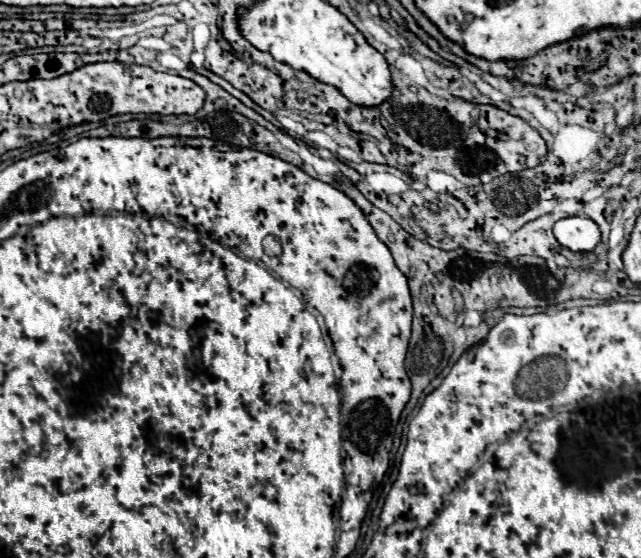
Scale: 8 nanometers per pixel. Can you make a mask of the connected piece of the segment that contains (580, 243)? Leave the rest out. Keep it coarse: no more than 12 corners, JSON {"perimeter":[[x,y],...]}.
{"perimeter":[[588,217],[556,221],[554,237],[574,253],[600,243]]}

